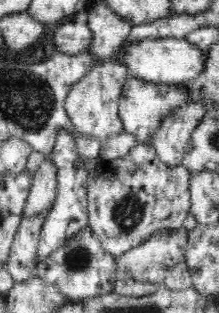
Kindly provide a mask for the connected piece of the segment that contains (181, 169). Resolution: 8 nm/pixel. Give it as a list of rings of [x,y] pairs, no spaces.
[[[149,143],[135,145],[125,156],[115,160],[101,160],[101,162],[92,170],[88,172],[88,226],[94,235],[101,241],[102,247],[105,251],[109,252],[115,257],[125,254],[127,250],[135,248],[137,244],[141,244],[143,240],[147,240],[153,232],[157,230],[175,230],[175,228],[181,228],[184,226],[184,220],[190,214],[190,186],[189,186],[190,172],[189,169],[183,165],[167,166],[158,156],[156,150]]]

